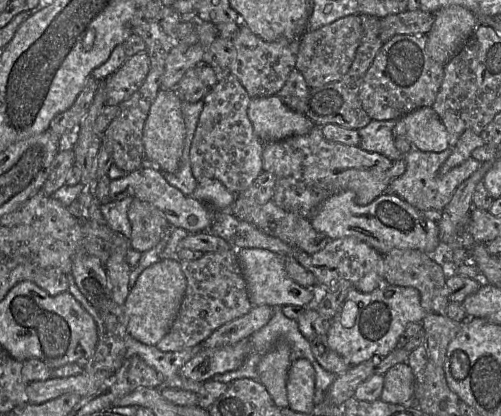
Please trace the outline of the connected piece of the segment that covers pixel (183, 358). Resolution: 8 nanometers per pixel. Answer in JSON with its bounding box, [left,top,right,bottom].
[126,335,203,393]

